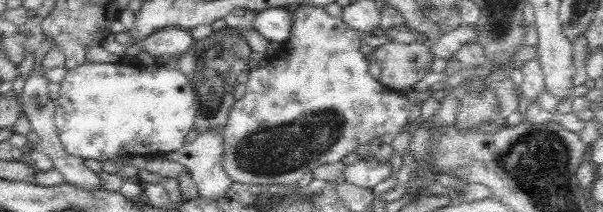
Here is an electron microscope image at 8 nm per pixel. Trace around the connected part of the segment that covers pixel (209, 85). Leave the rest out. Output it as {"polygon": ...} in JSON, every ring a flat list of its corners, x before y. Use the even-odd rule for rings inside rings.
{"polygon":[[224,25,220,31,212,31,212,35,200,41,192,40,190,49,176,60,176,68,183,73,192,86,195,95,196,117,193,126,195,132,204,131,210,126,222,128,227,123,229,113,236,101,234,87,238,75,249,71,248,64,252,57,250,44,244,36,245,29]]}

